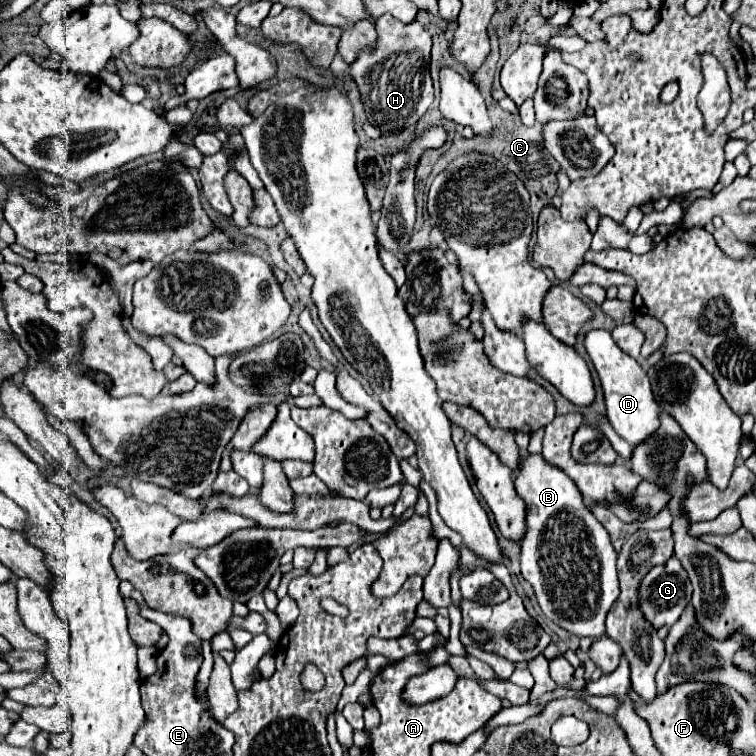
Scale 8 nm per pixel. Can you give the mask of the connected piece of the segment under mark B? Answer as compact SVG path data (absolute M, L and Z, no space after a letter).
M523 455L521 467L517 471L515 489L527 505L527 533L521 541L521 575L531 583L539 607L555 625L577 635L599 639L605 635L605 617L619 597L617 579L617 553L609 541L605 527L595 519L595 515L585 507L581 493L575 483L561 469L549 467L541 455Z

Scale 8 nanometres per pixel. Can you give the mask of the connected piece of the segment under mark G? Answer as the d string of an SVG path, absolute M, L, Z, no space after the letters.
M671 557L669 563L657 565L653 567L653 571L649 571L649 575L645 575L639 591L639 607L643 615L649 619L649 623L653 623L655 627L665 627L665 625L671 627L675 619L681 615L681 611L689 605L691 593L693 593L693 587L687 577L687 571L683 569L677 557Z

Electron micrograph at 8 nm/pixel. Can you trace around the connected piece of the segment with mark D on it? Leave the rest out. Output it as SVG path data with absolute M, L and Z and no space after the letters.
M589 331L585 335L585 349L601 377L609 423L629 445L633 445L633 447L641 445L645 439L649 439L661 427L661 421L659 421L661 407L653 397L647 373L641 369L641 365L633 357L625 355L615 345L609 331Z

